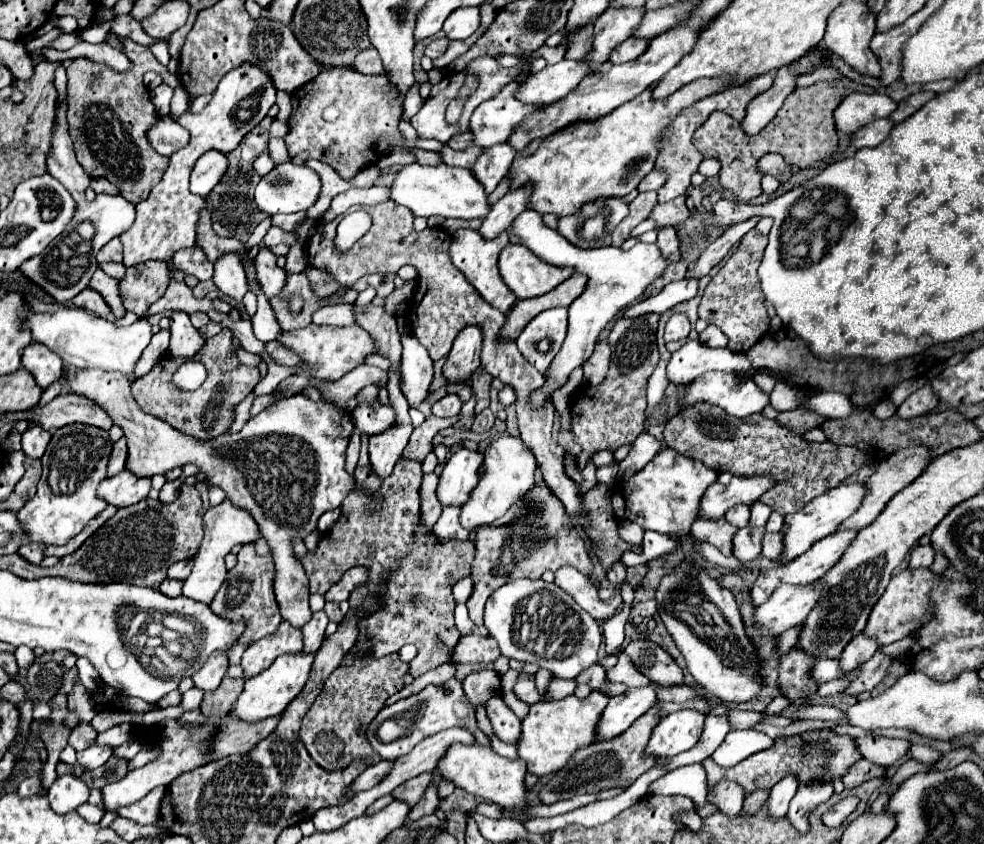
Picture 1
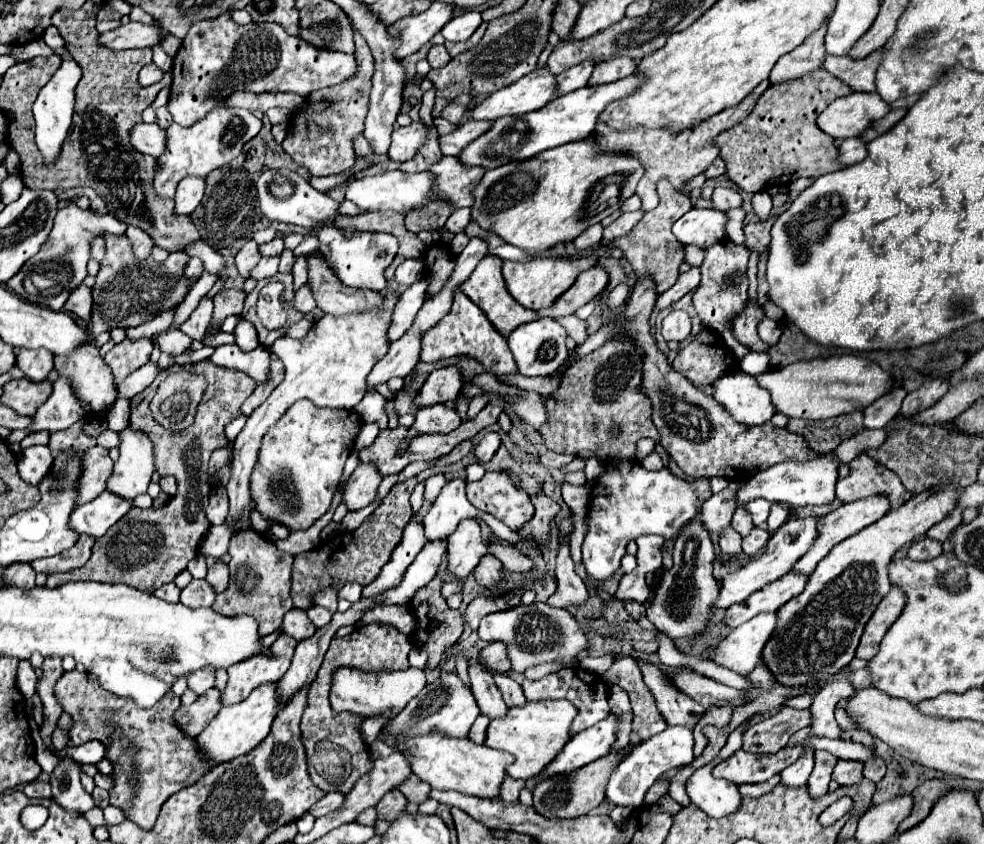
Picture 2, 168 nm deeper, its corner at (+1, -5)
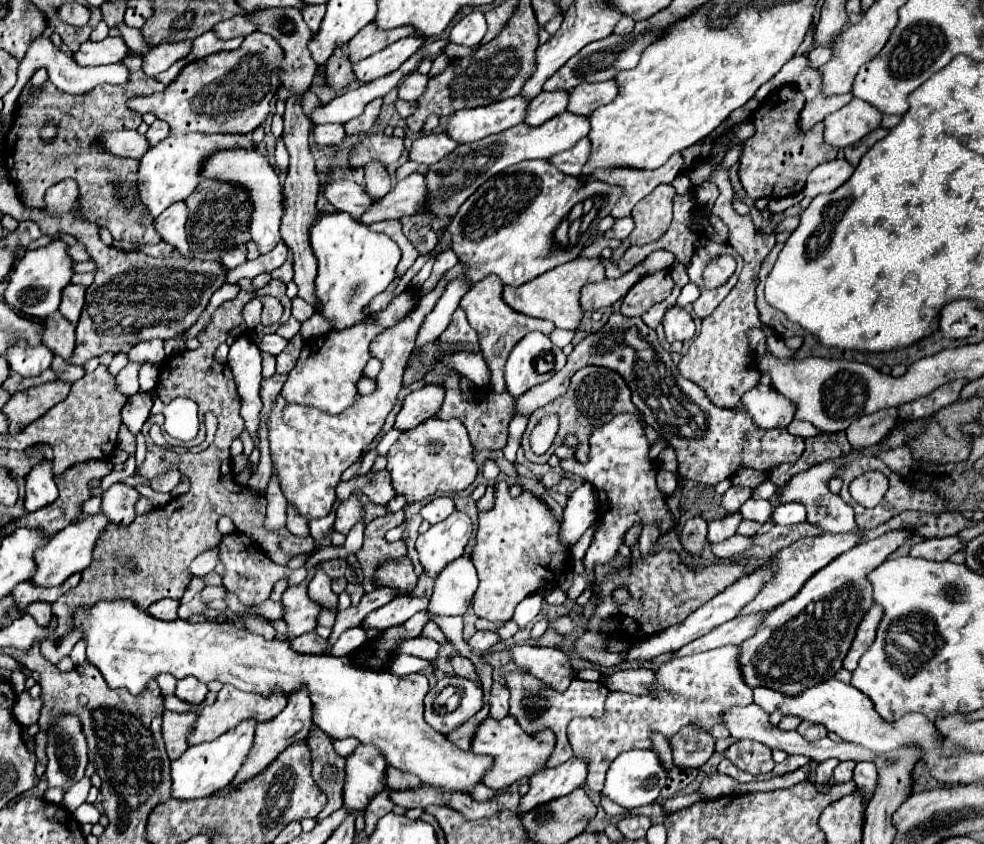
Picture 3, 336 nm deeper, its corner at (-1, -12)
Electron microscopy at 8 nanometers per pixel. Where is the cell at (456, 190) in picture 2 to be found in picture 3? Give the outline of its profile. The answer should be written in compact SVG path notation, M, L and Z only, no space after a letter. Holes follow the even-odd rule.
M412 173L410 177L398 181L384 199L374 203L374 207L370 207L366 213L362 213L358 223L372 225L378 221L402 219L406 215L414 215L422 207L424 195L426 195L424 175Z

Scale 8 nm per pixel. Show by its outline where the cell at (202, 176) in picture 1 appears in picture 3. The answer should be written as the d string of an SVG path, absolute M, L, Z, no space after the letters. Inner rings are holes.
M174 203L170 205L160 217L156 217L154 227L158 231L158 235L162 237L164 243L174 245L181 255L186 255L186 258L192 259L191 251L188 251L188 243L186 243L186 231L184 231L184 223L188 217L188 209L186 203Z

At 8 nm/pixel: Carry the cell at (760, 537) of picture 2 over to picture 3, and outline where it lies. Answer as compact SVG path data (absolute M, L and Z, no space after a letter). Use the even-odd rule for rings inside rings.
M734 535L722 543L710 543L710 551L720 557L720 559L736 559L740 557L748 547L752 547L752 539L750 537L742 537L742 535Z

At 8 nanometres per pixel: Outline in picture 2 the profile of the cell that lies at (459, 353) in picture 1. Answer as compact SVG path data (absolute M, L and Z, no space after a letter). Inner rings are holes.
M446 366L440 370L434 370L426 384L422 386L420 394L416 396L418 406L432 406L432 404L444 404L444 402L454 402L464 388L464 378L462 370L458 366Z

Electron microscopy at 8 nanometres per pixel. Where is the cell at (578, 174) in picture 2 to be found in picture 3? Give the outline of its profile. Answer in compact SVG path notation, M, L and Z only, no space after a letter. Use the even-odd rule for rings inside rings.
M544 159L522 161L490 177L460 207L448 227L452 249L458 261L468 267L466 279L472 285L488 275L496 275L502 285L520 287L576 259L586 241L592 239L598 221L610 213L620 193L622 189L602 181L586 181L586 185L580 187L578 177L560 173Z

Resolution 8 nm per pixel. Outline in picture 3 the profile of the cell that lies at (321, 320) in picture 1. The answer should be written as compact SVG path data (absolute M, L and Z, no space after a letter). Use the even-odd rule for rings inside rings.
M266 335L260 343L256 343L256 347L258 347L262 353L268 353L268 355L272 355L272 357L278 357L278 355L284 351L286 345L288 345L288 341L282 339L282 337L278 337L278 335Z

